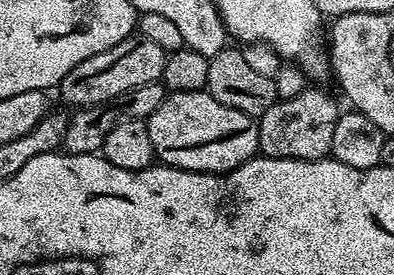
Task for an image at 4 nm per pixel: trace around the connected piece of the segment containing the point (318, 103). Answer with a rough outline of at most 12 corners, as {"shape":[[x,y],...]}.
{"shape":[[305,88],[257,119],[267,158],[320,160],[340,107]]}

